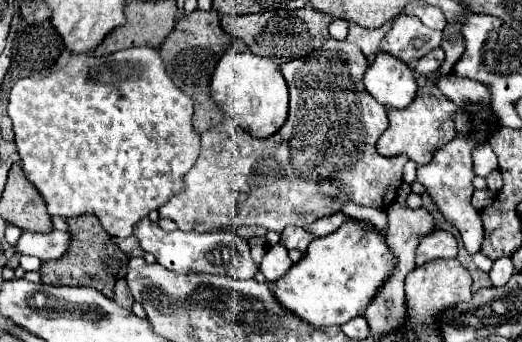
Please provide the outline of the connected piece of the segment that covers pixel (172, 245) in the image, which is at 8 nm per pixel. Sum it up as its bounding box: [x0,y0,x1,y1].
[135,217,259,279]

